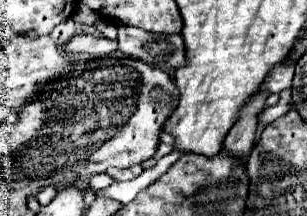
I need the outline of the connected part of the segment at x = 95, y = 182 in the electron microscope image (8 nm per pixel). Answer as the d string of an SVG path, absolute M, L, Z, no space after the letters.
M99 173L91 177L90 188L94 190L101 190L112 184L113 179L106 173Z

